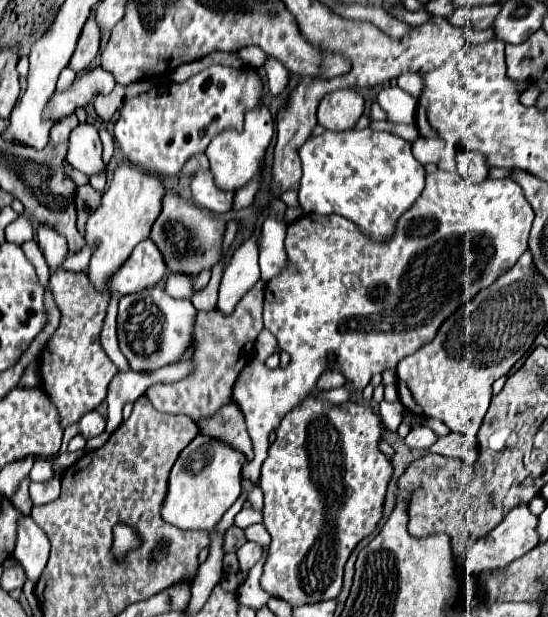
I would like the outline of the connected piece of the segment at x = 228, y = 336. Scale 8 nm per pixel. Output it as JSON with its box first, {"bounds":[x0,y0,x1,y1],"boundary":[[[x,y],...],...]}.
{"bounds":[147,280,265,421],"boundary":[[[259,280],[255,286],[243,295],[243,299],[237,303],[233,315],[225,317],[219,311],[209,313],[197,313],[195,319],[195,331],[193,331],[193,347],[195,347],[195,371],[179,383],[173,385],[153,385],[147,393],[153,407],[161,413],[171,415],[189,415],[193,421],[197,417],[209,417],[209,413],[215,413],[225,401],[231,401],[231,389],[241,373],[241,369],[253,359],[253,345],[257,335],[264,328],[261,311],[265,283]]]}

